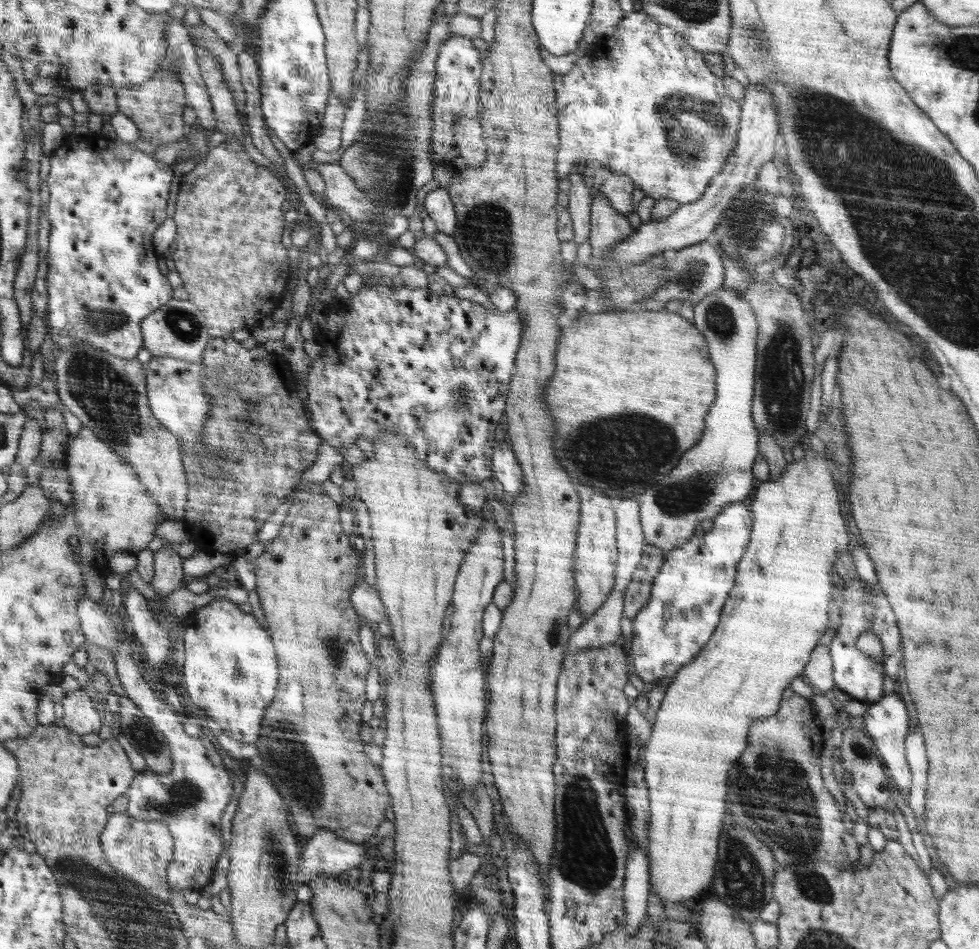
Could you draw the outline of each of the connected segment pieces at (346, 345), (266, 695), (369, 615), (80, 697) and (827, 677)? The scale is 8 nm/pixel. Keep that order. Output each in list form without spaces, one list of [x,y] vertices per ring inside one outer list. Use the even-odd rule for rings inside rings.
[[[363,284],[362,289],[356,294],[350,295],[350,307],[338,301],[325,305],[323,315],[326,316],[326,321],[317,332],[317,336],[313,337],[313,340],[317,341],[324,350],[324,354],[320,358],[312,361],[308,376],[306,376],[308,408],[310,408],[310,415],[312,415],[310,419],[312,419],[312,425],[314,425],[314,430],[318,432],[318,436],[340,451],[343,446],[355,444],[358,436],[364,436],[372,443],[385,430],[400,430],[404,440],[418,452],[420,460],[426,460],[426,456],[428,456],[428,462],[426,462],[428,468],[441,472],[450,477],[452,481],[457,481],[462,485],[482,483],[482,480],[488,482],[493,469],[490,468],[490,458],[493,458],[494,430],[498,426],[498,420],[504,414],[504,400],[498,400],[498,398],[507,398],[510,390],[510,378],[512,378],[512,370],[514,370],[514,356],[516,356],[520,342],[522,342],[523,324],[521,324],[519,312],[515,308],[508,312],[490,310],[472,300],[458,298],[454,295],[439,295],[428,288],[411,289],[385,285],[372,285],[364,288]]]
[[[216,597],[196,610],[192,617],[200,622],[196,622],[196,628],[188,622],[185,628],[185,662],[182,669],[184,686],[192,702],[204,710],[207,716],[212,716],[230,738],[255,744],[262,731],[265,711],[273,702],[278,684],[280,666],[274,654],[273,638],[268,636],[266,630],[262,630],[258,622],[254,622],[254,615],[240,612],[236,603],[225,597]]]
[[[365,580],[354,585],[352,595],[349,596],[353,608],[357,609],[360,616],[364,616],[370,625],[377,626],[387,619],[384,603],[380,600],[379,592],[375,593]]]
[[[79,689],[67,692],[61,700],[64,709],[63,722],[66,728],[81,734],[98,733],[100,726],[100,716],[94,710],[94,704],[90,702],[85,690]]]
[[[817,644],[814,647],[802,676],[823,693],[834,688],[833,660],[829,646]]]

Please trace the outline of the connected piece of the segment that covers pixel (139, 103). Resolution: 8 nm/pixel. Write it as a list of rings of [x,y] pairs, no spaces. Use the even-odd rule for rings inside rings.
[[[164,61],[162,68],[158,69],[148,82],[117,89],[117,107],[122,114],[129,116],[130,120],[137,124],[140,140],[150,142],[156,148],[159,145],[178,143],[184,138],[184,89],[179,76],[168,62]]]

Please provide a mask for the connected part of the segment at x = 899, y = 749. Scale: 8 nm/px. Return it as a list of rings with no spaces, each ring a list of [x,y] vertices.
[[[895,692],[884,695],[880,700],[869,704],[868,710],[861,717],[863,718],[861,727],[873,738],[873,743],[878,750],[878,756],[886,766],[888,775],[894,780],[900,798],[904,798],[906,802],[909,802],[913,776],[907,763],[905,738],[910,733],[912,726],[908,720],[908,713],[902,698]]]

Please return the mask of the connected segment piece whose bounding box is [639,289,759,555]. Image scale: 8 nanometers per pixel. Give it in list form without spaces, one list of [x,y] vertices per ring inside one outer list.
[[[721,289],[706,295],[704,299],[693,306],[693,323],[700,329],[709,348],[710,360],[714,368],[720,372],[718,384],[718,404],[714,404],[714,412],[706,417],[704,434],[696,446],[689,448],[682,456],[682,462],[677,464],[665,478],[656,486],[648,488],[639,496],[639,517],[645,544],[664,550],[664,555],[677,546],[682,546],[700,532],[700,523],[708,518],[717,518],[730,503],[742,501],[754,486],[752,464],[758,456],[759,440],[753,421],[753,396],[755,385],[755,368],[758,326],[755,312],[751,304],[730,289]]]

